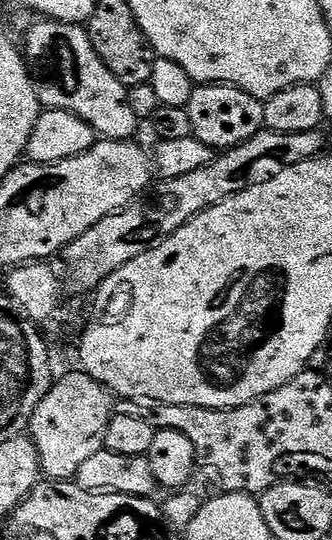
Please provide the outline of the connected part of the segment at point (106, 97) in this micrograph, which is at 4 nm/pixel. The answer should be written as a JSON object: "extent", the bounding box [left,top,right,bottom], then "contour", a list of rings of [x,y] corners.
{"extent":[24,18,140,140],"contour":[[[49,18],[35,19],[35,24],[26,32],[26,48],[24,47],[24,59],[30,69],[33,80],[32,87],[38,96],[38,103],[43,109],[64,110],[84,118],[95,130],[99,137],[108,140],[129,140],[140,128],[140,122],[132,106],[128,106],[128,88],[104,66],[100,54],[90,41],[90,33],[82,24],[66,24],[63,20],[52,20]]]}

